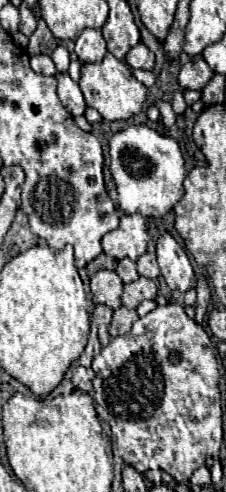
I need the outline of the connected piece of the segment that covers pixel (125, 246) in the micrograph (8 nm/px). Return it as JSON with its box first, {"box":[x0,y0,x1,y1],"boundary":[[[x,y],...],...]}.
{"box":[102,214,148,260],"boundary":[[[122,214],[120,226],[102,238],[104,254],[116,260],[120,258],[138,260],[138,256],[146,252],[146,246],[148,246],[148,230],[146,218],[142,214]]]}

